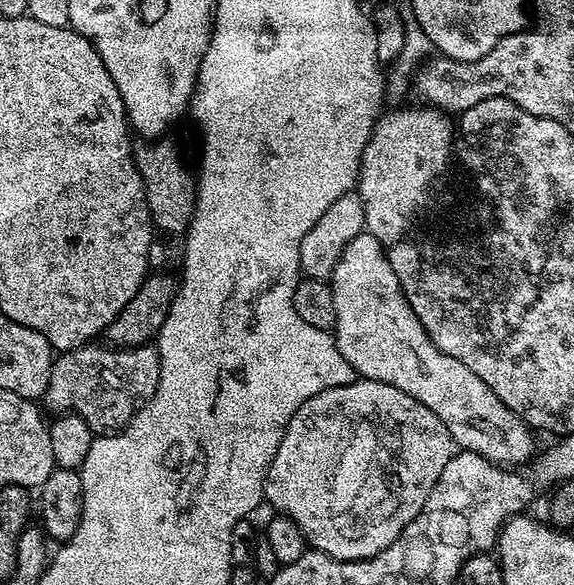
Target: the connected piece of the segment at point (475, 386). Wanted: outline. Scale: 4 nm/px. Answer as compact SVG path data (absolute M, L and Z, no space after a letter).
M368 232L360 234L351 240L351 244L347 244L347 248L343 248L343 256L339 256L339 264L335 264L333 269L331 285L335 296L337 347L347 364L351 364L362 379L386 382L419 400L419 404L431 408L431 412L443 420L447 432L451 432L454 443L461 450L475 452L496 466L517 468L520 462L528 463L534 457L535 434L525 421L511 412L511 408L507 408L507 404L503 404L503 400L499 400L499 396L495 396L495 392L491 392L491 388L487 388L487 384L483 384L483 380L479 380L479 376L475 376L467 364L459 364L459 360L435 348L401 290L401 281L391 268L386 247L375 240L375 236Z

